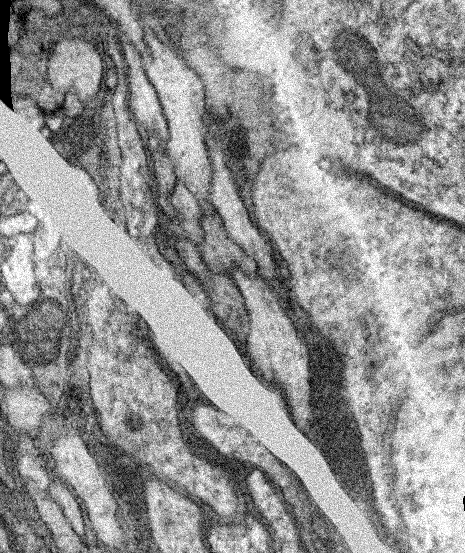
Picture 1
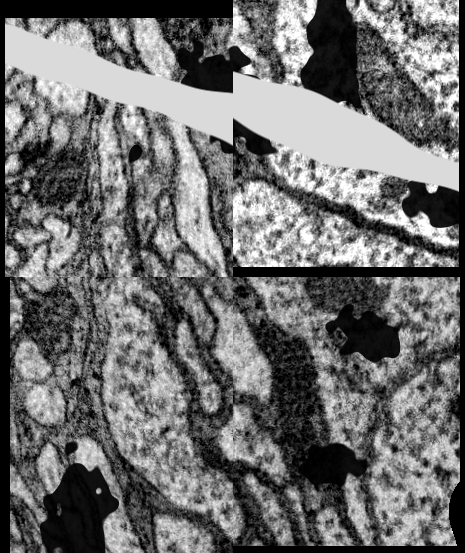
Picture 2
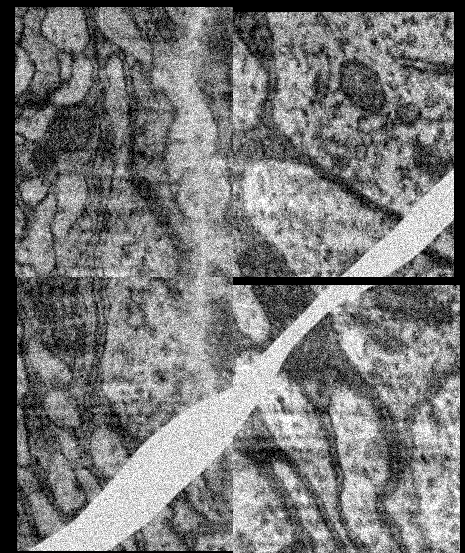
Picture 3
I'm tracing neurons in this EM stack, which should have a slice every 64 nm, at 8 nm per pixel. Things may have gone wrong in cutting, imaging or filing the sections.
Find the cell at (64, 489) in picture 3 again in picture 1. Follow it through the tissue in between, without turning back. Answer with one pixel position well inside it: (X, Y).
(30, 462)

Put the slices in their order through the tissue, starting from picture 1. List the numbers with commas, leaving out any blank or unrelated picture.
1, 2, 3

